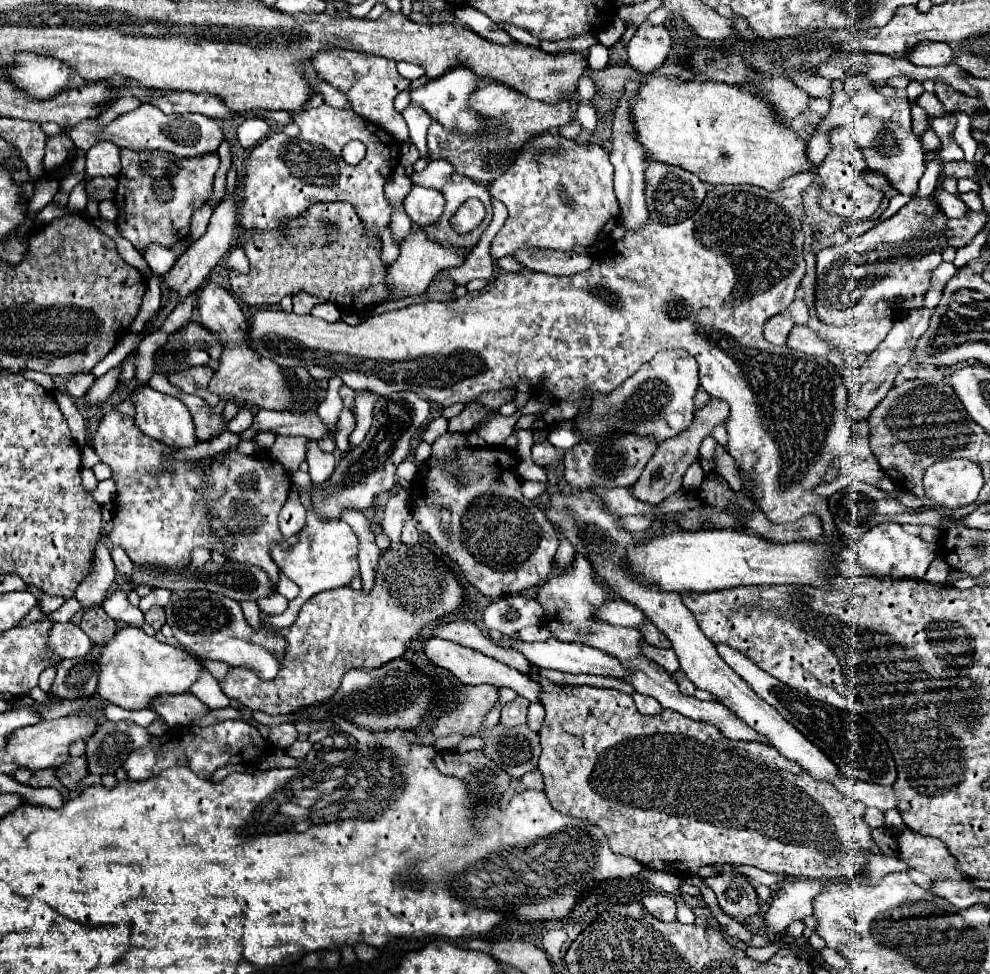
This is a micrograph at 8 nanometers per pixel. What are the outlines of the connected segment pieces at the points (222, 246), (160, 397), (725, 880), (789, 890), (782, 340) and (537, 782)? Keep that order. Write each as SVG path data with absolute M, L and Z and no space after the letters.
M236 191L232 195L226 195L224 201L214 209L212 217L210 217L210 225L208 225L208 231L196 241L192 243L186 253L176 261L176 265L162 277L162 281L166 281L168 285L172 285L174 291L178 291L178 301L182 301L190 291L198 289L206 277L210 275L210 271L222 261L222 257L230 251L232 247L232 237L234 237L234 225L236 225Z
M142 385L136 389L136 393L130 395L130 401L134 405L134 425L146 433L152 439L158 439L170 447L182 449L182 447L194 447L198 441L194 437L194 421L188 413L188 409L184 407L184 403L172 395L160 393L148 385Z
M718 873L704 881L716 893L718 903L726 915L730 915L738 921L748 921L750 917L754 917L758 913L758 909L760 909L758 895L756 895L754 887L746 881L744 875L736 875L736 873L720 875Z
M792 879L782 883L764 913L762 931L774 937L784 933L792 921L804 921L812 915L812 899L820 893L822 885L822 881L814 879Z
M774 315L764 325L764 337L774 345L786 345L786 337L792 327L794 321L788 315Z
M538 769L532 771L532 773L528 773L528 775L524 775L524 777L522 777L522 783L524 783L526 789L542 789L542 787L544 787L542 773L540 773Z

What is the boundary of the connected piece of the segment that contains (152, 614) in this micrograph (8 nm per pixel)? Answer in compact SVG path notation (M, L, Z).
M152 607L152 609L148 609L148 611L144 613L144 619L146 619L146 623L150 623L156 631L160 631L160 627L166 623L166 619L164 619L164 609L162 609L162 607Z

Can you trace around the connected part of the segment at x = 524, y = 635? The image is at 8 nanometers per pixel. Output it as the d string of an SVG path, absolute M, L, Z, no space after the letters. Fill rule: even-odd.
M536 625L536 627L526 627L526 629L522 629L520 633L518 633L518 637L520 639L550 639L552 637L552 633L548 633L546 629L544 629L544 625Z

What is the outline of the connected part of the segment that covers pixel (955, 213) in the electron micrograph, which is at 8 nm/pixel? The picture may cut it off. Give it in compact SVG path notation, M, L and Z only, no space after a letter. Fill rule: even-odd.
M940 185L936 187L936 205L940 211L944 211L948 217L964 217L968 213L968 207L952 193L948 193L946 189L940 189Z

